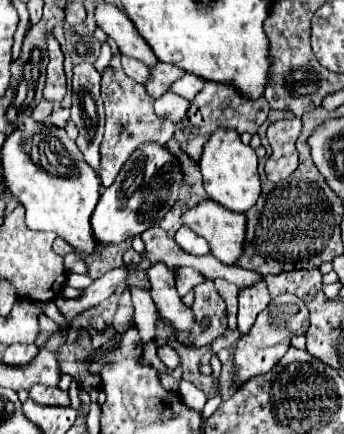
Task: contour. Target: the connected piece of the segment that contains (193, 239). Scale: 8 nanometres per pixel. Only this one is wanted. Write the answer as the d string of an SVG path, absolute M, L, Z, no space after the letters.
M180 227L178 233L174 235L174 241L190 255L208 255L210 253L206 239L202 239L194 231L190 231L188 227Z

